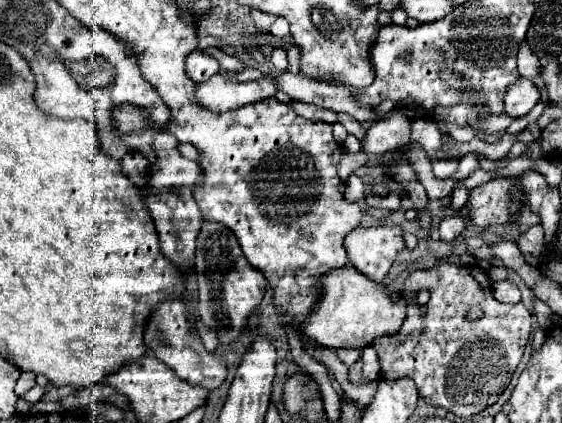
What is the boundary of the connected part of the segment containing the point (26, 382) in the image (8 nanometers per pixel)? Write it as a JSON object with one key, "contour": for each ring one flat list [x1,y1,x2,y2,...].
{"contour":[[22,371,16,383,16,395,18,395,18,397,24,397,34,385,36,385,36,383,34,383,34,373,32,373,32,371]]}

